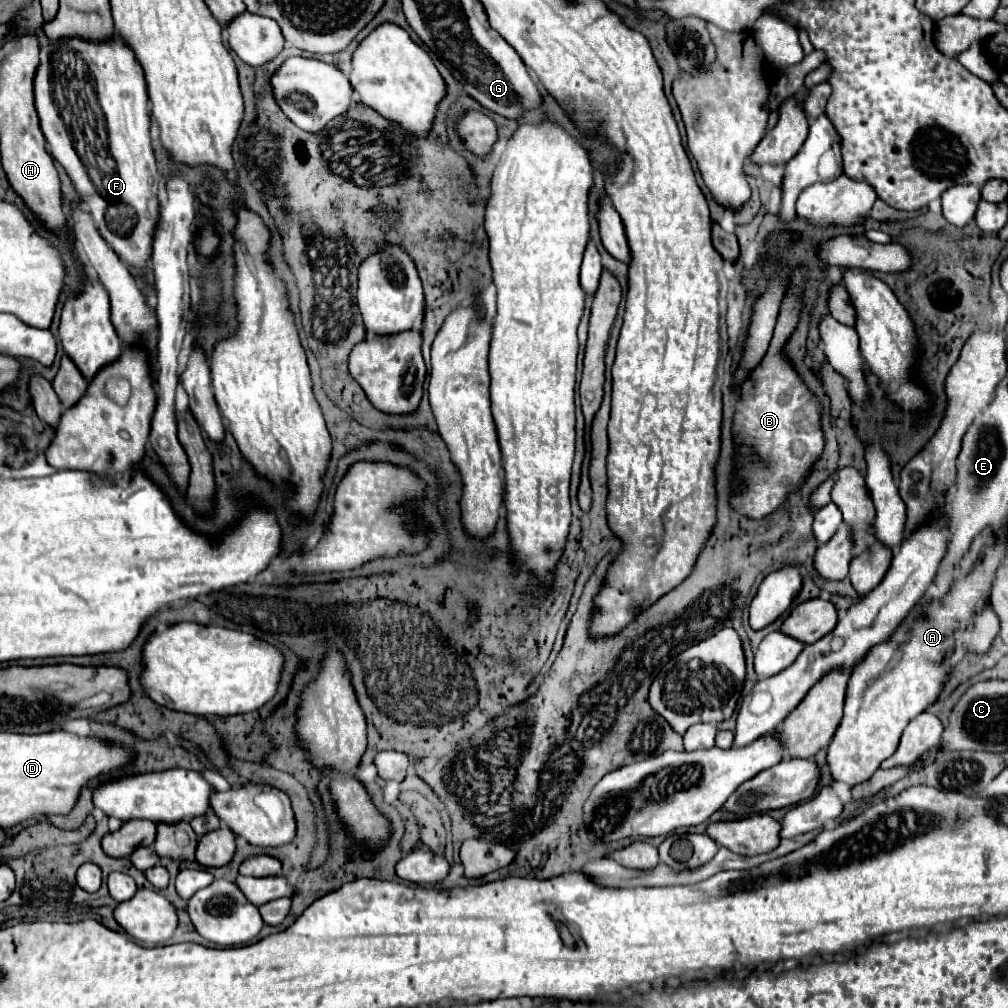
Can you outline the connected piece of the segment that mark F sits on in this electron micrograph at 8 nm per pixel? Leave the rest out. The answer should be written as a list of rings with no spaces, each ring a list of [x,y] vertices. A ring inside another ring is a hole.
[[[117,34],[103,43],[91,43],[81,39],[51,41],[35,75],[35,107],[39,113],[41,129],[49,143],[51,155],[65,167],[75,183],[83,203],[89,205],[89,213],[101,233],[119,259],[135,271],[145,291],[153,289],[147,279],[151,273],[151,249],[153,235],[159,221],[159,171],[151,145],[151,111],[147,107],[145,79],[135,55],[123,47]],[[105,75],[135,75],[137,79],[105,79]]]

